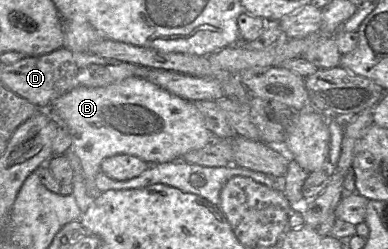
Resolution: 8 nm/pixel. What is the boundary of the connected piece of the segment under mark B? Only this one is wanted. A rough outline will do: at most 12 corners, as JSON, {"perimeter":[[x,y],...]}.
{"perimeter":[[147,79],[77,86],[66,122],[86,205],[101,162],[181,159],[214,139],[194,102]]}

